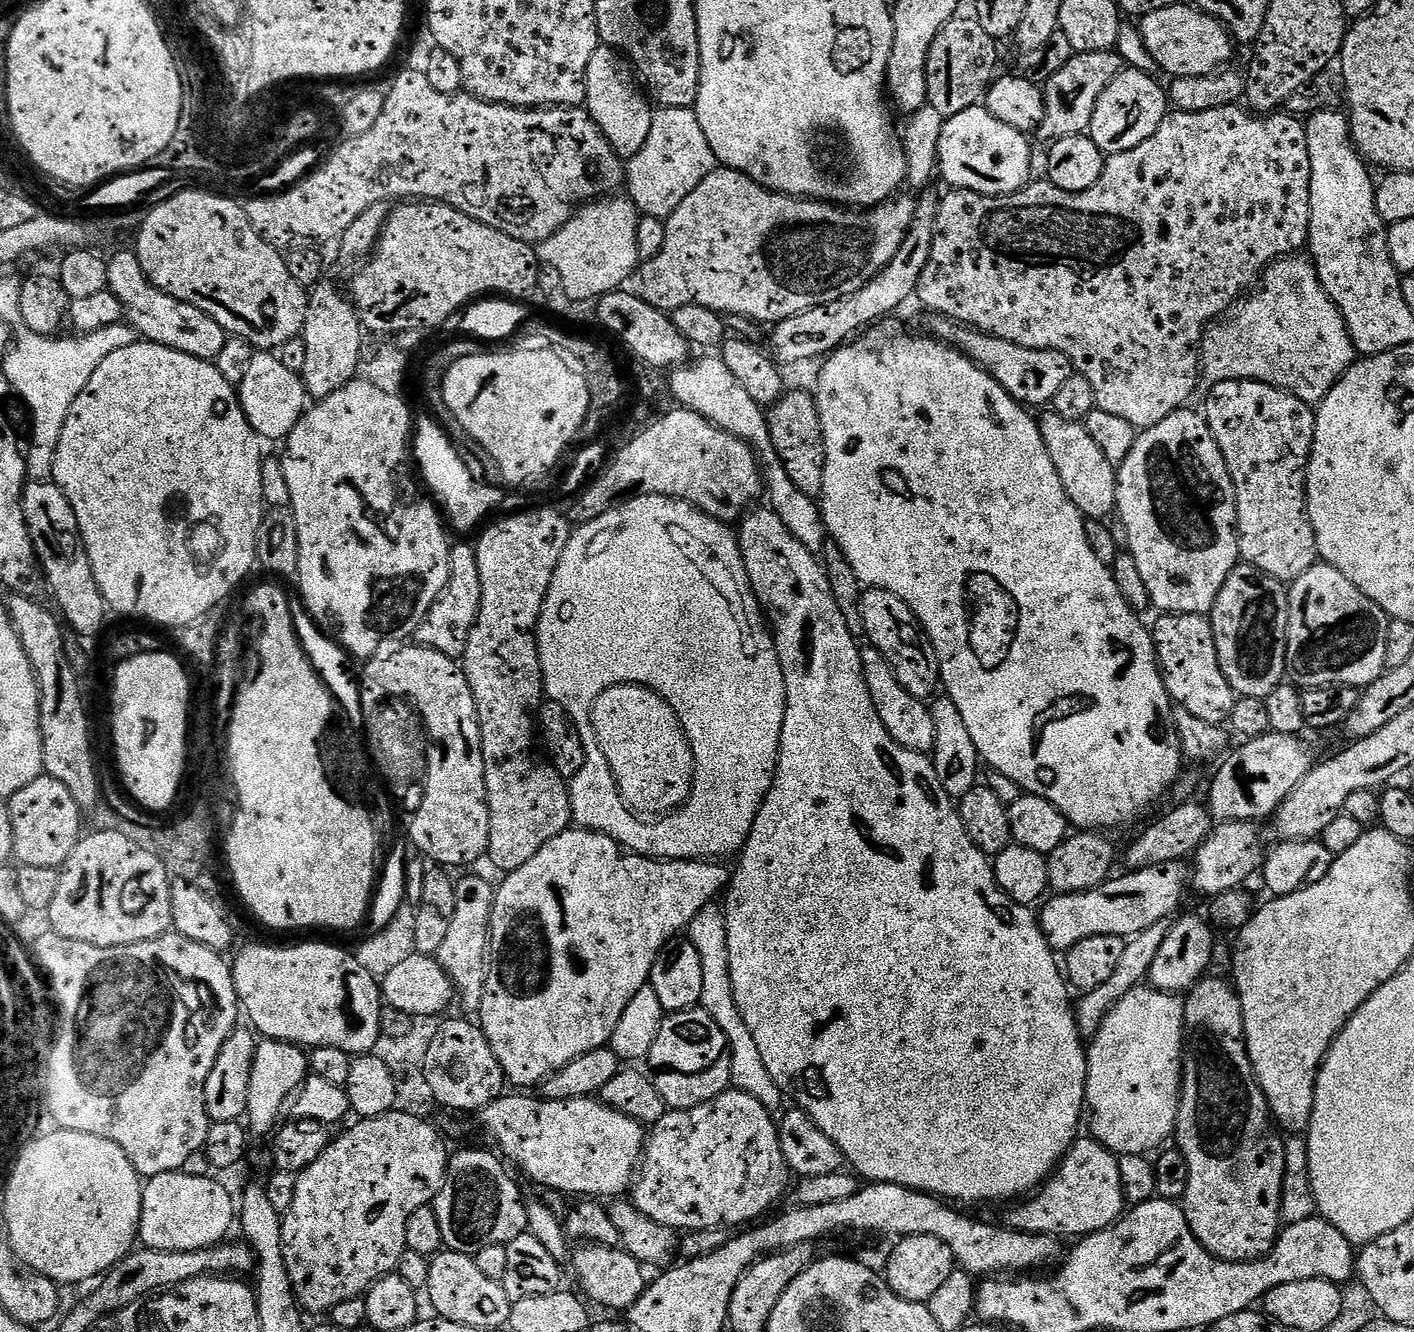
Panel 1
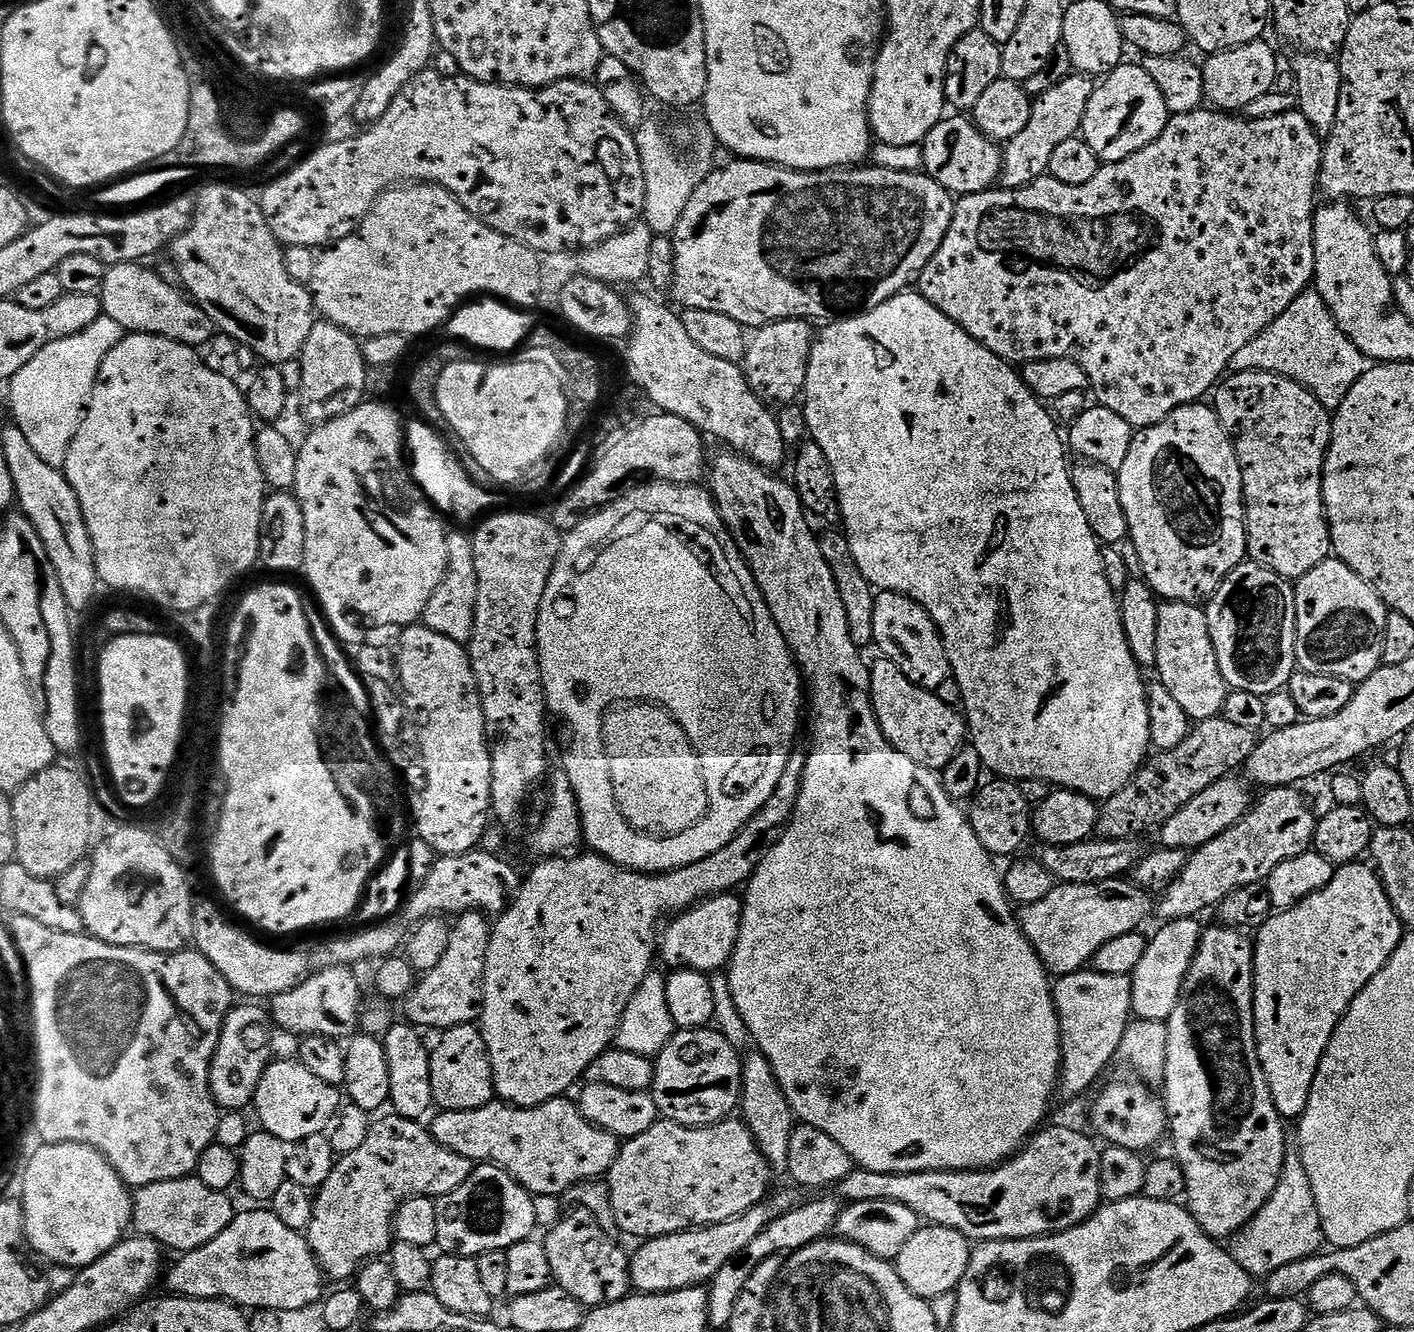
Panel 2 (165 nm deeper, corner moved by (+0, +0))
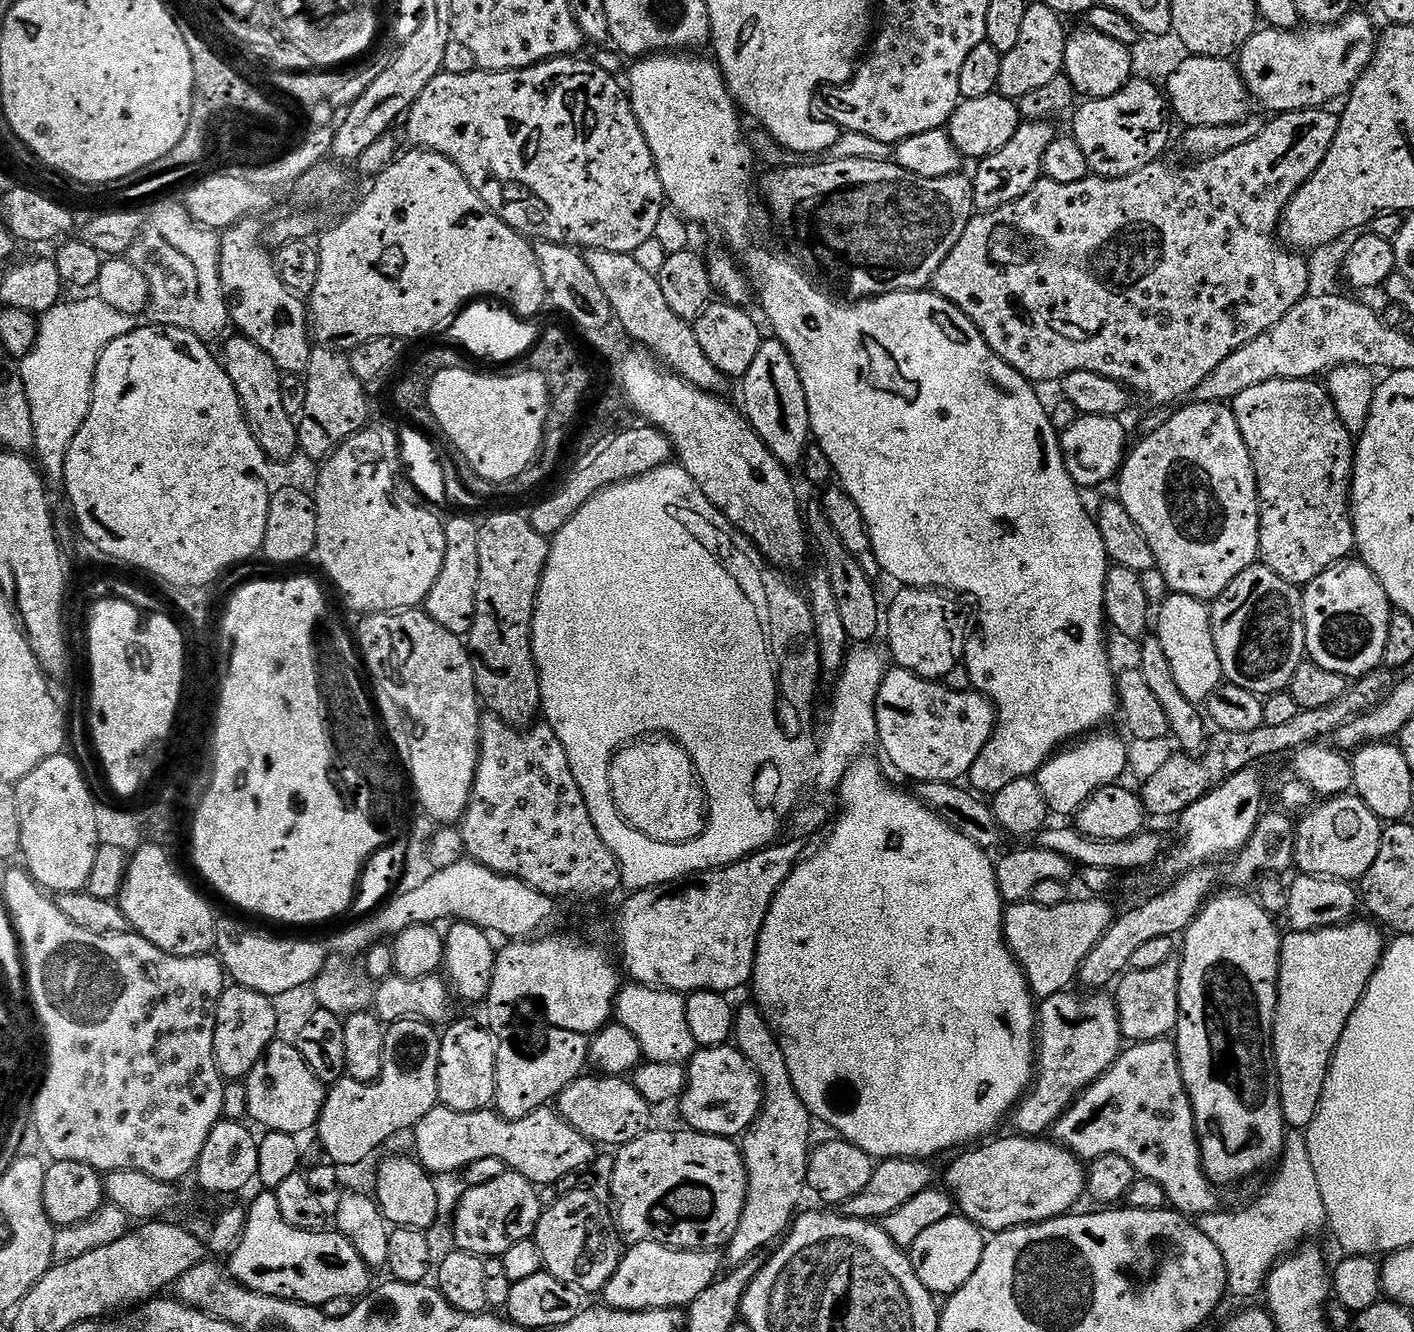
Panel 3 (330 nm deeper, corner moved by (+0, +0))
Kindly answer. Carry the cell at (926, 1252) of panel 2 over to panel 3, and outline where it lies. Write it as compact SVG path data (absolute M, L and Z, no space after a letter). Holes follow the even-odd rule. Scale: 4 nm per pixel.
M953 1214L922 1230L910 1247L910 1263L924 1287L933 1294L941 1292L941 1297L947 1298L974 1274L982 1260L985 1243L986 1236L979 1224L962 1214Z

